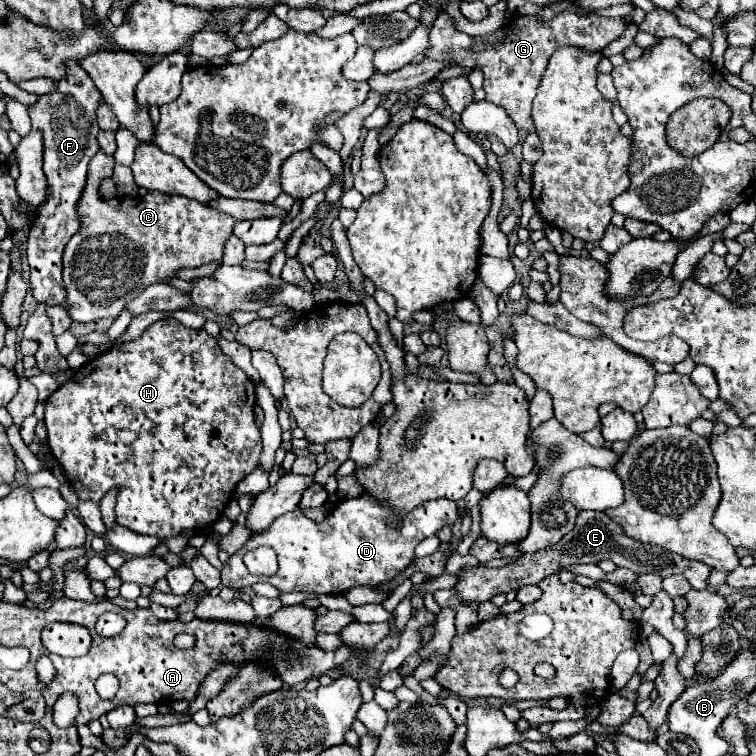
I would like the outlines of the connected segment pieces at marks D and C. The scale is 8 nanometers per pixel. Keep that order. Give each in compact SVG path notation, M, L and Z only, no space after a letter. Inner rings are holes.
M361 495L357 499L347 499L347 501L339 501L335 505L335 509L325 517L323 523L313 523L311 519L307 519L299 509L281 515L279 519L275 519L275 523L271 523L271 527L267 527L267 531L261 531L259 535L251 535L243 547L223 565L221 571L221 581L225 587L233 587L233 589L247 589L253 583L265 581L275 585L281 591L309 591L309 593L345 593L351 587L359 587L359 585L369 585L369 587L377 587L385 581L395 579L407 565L409 561L415 557L415 547L419 545L421 539L435 535L439 529L443 529L445 525L453 525L453 521L457 519L457 505L451 499L433 499L433 501L425 501L419 507L415 507L411 513L407 513L403 517L403 525L401 529L395 533L393 525L391 525L391 513L383 507L379 507L373 497L369 495ZM259 545L267 545L273 547L279 559L279 571L271 577L259 577L259 575L251 575L247 571L245 565L241 565L241 559L247 551L259 547Z
M97 151L95 157L91 159L89 163L89 171L87 171L87 185L83 189L83 195L81 195L81 201L79 201L79 217L81 217L81 229L71 237L71 241L65 245L65 251L63 251L63 283L65 283L65 289L67 289L67 301L71 305L69 309L69 315L73 321L79 321L79 323L97 323L101 319L117 319L119 313L123 311L123 307L135 299L139 293L143 293L149 285L153 283L167 283L171 277L177 277L179 269L191 269L191 267L201 267L205 263L211 263L211 261L221 261L223 257L223 243L227 241L227 237L231 235L233 231L233 225L235 225L235 219L231 215L225 215L225 213L219 213L203 203L195 203L195 199L183 199L181 195L163 195L161 191L151 191L147 193L145 197L115 197L115 199L103 199L103 197L97 197L97 181L103 181L109 177L111 173L111 167L115 165L113 157L111 155L103 155L103 151Z

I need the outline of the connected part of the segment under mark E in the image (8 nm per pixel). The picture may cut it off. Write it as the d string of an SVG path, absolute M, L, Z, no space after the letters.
M579 511L575 529L571 533L567 533L559 543L555 543L553 547L549 547L545 551L537 551L533 555L521 555L519 561L505 565L501 569L489 569L483 565L465 567L463 575L457 579L453 589L463 603L469 603L469 601L483 603L483 601L489 601L491 597L495 597L497 593L507 593L507 591L519 589L523 585L537 585L543 577L557 573L565 565L597 563L601 559L611 559L617 567L627 567L633 573L659 573L661 577L681 573L687 577L687 581L691 583L693 589L699 589L699 591L709 589L709 585L707 585L707 578L711 570L709 566L685 559L675 553L669 553L661 547L647 545L647 543L643 545L631 537L625 537L621 527L617 523L613 523L611 519L607 519L607 515L603 515L601 511Z

